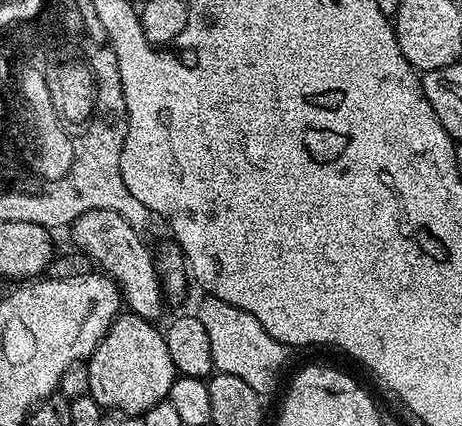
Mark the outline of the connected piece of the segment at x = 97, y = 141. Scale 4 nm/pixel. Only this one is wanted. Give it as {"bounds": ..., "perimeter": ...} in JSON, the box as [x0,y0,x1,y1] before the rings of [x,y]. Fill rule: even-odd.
{"bounds":[68,52,153,233],"perimeter":[[[101,52],[100,104],[96,104],[96,124],[88,128],[88,136],[80,140],[80,148],[76,148],[76,172],[68,176],[68,192],[72,192],[72,204],[76,204],[76,212],[86,214],[90,210],[114,210],[120,212],[130,226],[138,233],[147,233],[148,222],[153,213],[148,211],[130,190],[126,190],[126,182],[122,182],[122,150],[126,142],[128,129],[128,111],[126,110],[126,94],[122,90],[122,78],[118,70],[118,58],[114,52]]]}

